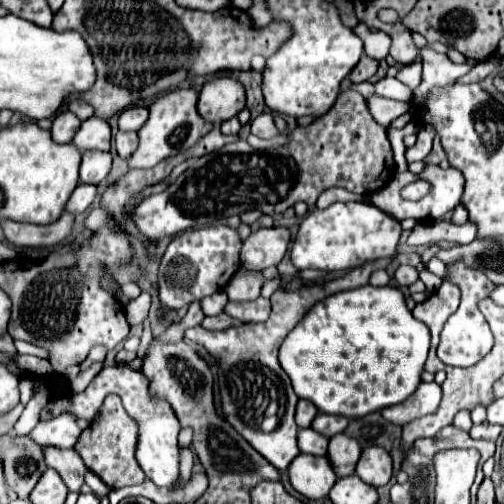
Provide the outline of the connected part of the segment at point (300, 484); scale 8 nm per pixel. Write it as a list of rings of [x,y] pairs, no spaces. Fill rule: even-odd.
[[[299,454],[291,466],[289,466],[289,480],[291,486],[303,494],[305,498],[317,500],[329,494],[331,486],[335,484],[337,476],[331,470],[327,456],[311,456],[311,454]]]

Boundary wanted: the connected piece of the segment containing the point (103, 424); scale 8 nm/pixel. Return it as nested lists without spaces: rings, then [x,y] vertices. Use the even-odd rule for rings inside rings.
[[[111,394],[105,398],[105,402],[101,406],[99,420],[83,430],[79,442],[75,444],[75,450],[83,458],[85,466],[91,472],[95,472],[109,488],[123,488],[129,484],[141,484],[145,480],[145,474],[139,468],[139,462],[135,458],[137,440],[139,440],[137,422],[127,414],[121,398]]]

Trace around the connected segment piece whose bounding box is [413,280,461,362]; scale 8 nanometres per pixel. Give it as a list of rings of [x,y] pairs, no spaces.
[[[445,280],[437,292],[433,292],[425,302],[421,302],[413,308],[413,316],[417,320],[425,322],[427,328],[431,330],[431,350],[429,350],[427,362],[439,362],[439,358],[435,354],[437,344],[439,344],[439,332],[441,332],[445,320],[457,310],[459,296],[461,296],[459,286]]]

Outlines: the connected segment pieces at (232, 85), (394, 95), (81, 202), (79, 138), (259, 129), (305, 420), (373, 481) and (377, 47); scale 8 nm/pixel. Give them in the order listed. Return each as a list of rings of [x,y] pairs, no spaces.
[[[233,78],[209,80],[199,94],[197,110],[203,120],[211,124],[221,124],[237,116],[245,108],[245,90]]]
[[[383,78],[373,84],[373,94],[383,98],[397,99],[398,101],[409,102],[412,97],[412,90],[407,90],[397,78]]]
[[[79,184],[79,186],[73,190],[73,194],[71,194],[65,210],[71,212],[71,214],[81,214],[81,212],[85,212],[85,210],[91,208],[95,196],[97,196],[97,186]]]
[[[89,118],[81,122],[81,128],[77,130],[73,144],[85,152],[85,150],[101,150],[109,152],[109,140],[111,140],[111,128],[103,118]]]
[[[261,114],[251,122],[251,134],[259,136],[259,138],[275,138],[279,134],[273,116],[271,114]]]
[[[299,400],[299,404],[297,404],[297,414],[295,414],[297,426],[299,426],[299,428],[309,428],[315,416],[317,416],[315,404],[311,404],[309,400]]]
[[[367,446],[361,452],[361,458],[357,462],[355,474],[371,484],[371,486],[385,486],[391,480],[391,456],[381,446]]]
[[[357,24],[355,34],[363,40],[365,44],[365,54],[373,60],[383,60],[389,56],[389,48],[391,48],[391,36],[383,30],[373,30],[365,24]]]

